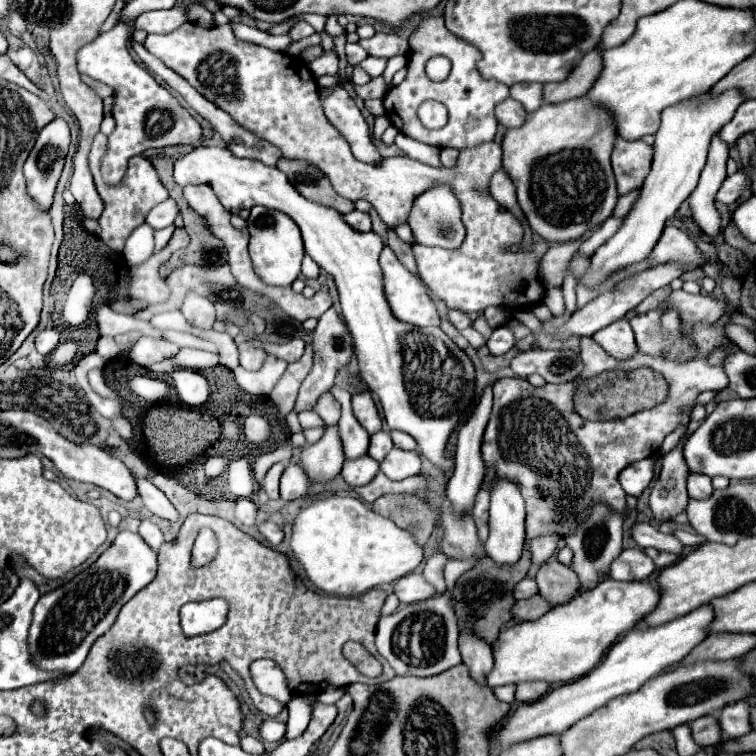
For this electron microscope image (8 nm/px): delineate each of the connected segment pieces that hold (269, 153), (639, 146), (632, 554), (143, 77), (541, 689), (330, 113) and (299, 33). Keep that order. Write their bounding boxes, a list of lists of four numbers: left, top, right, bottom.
[[132,42,280,166],[612,138,652,196],[610,548,656,582],[78,24,202,186],[516,682,550,702],[320,86,382,164],[288,22,314,40]]

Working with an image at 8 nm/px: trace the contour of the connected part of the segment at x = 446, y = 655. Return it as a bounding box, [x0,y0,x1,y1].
[376,588,462,676]

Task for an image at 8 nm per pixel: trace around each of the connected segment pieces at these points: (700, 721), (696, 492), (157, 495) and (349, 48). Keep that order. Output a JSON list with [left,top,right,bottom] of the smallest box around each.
[[690,714,724,746],[688,474,714,500],[136,478,178,522],[346,44,368,64]]

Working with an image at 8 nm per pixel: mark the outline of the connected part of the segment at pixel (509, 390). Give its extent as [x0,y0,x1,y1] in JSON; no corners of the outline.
[484,324,738,540]

